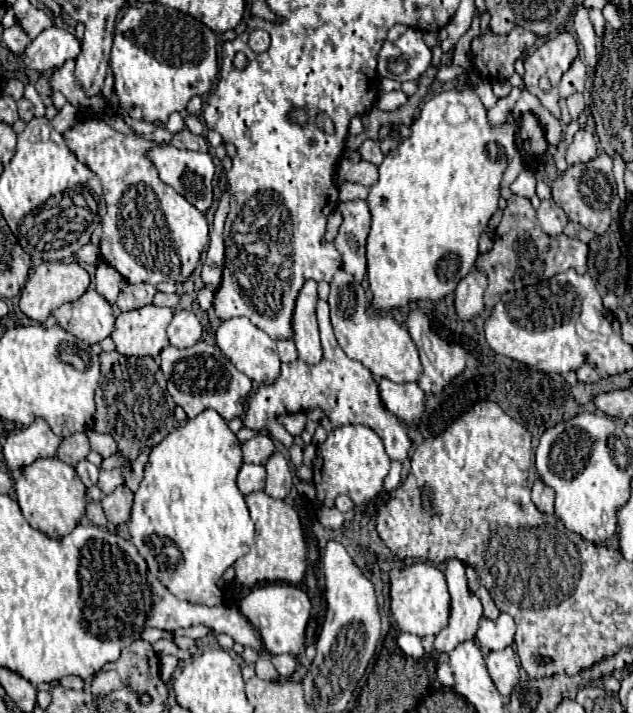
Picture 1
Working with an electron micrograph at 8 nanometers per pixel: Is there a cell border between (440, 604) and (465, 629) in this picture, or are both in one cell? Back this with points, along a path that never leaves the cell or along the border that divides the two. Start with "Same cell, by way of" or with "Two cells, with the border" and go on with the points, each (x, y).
Two cells, with the border (436, 635), (444, 630), (444, 628), (447, 628), (451, 612), (451, 596), (447, 589), (444, 573)

